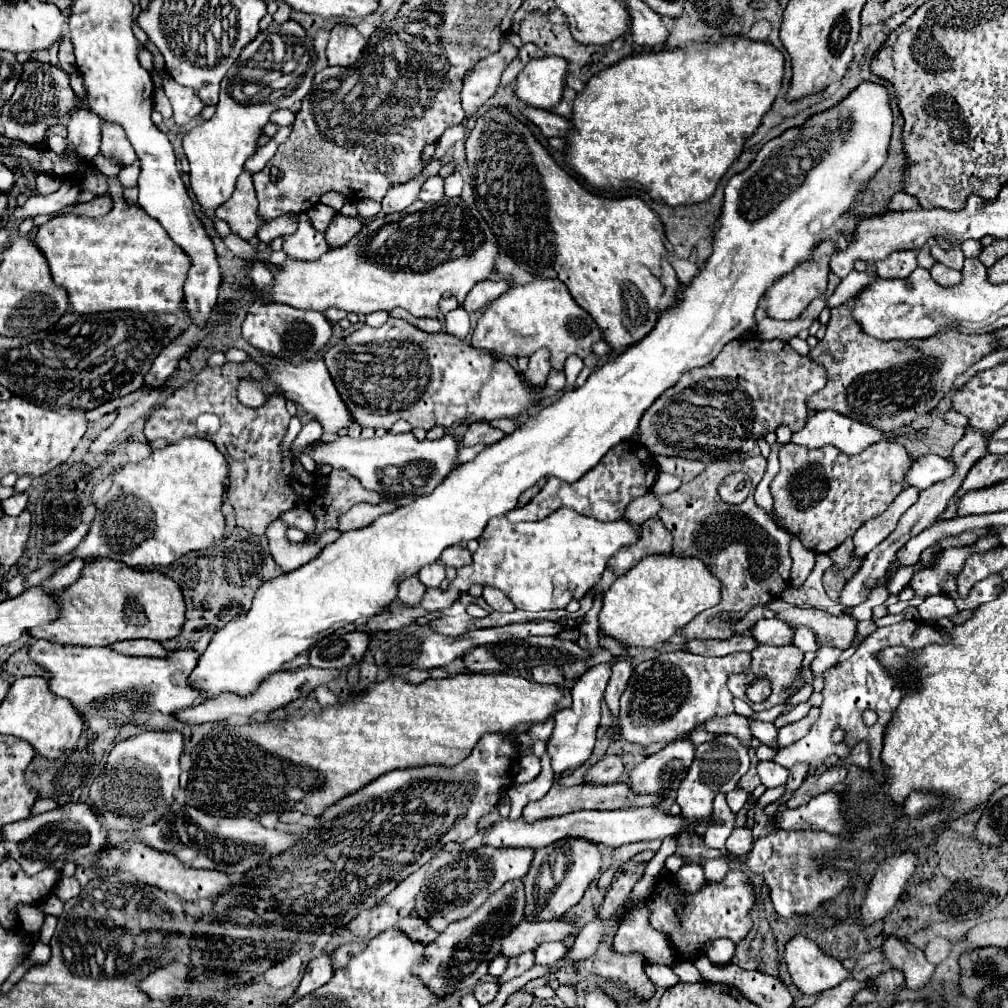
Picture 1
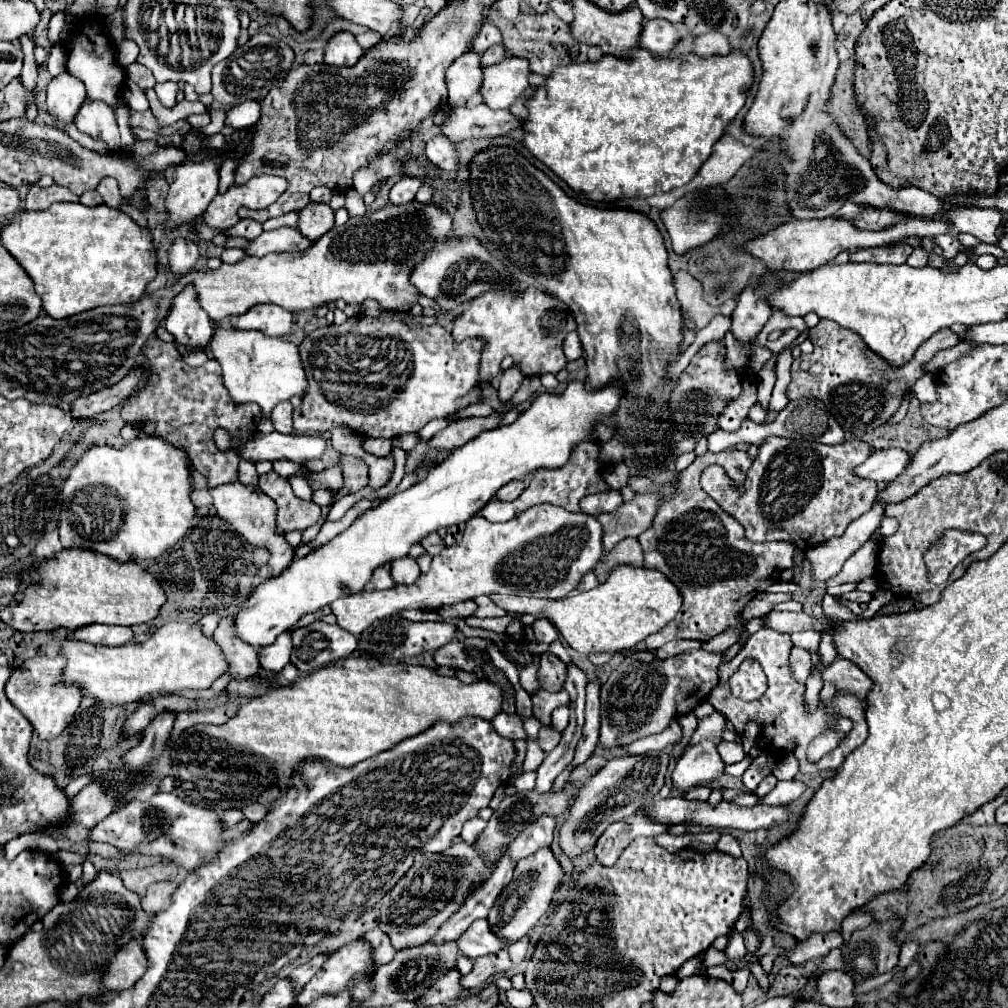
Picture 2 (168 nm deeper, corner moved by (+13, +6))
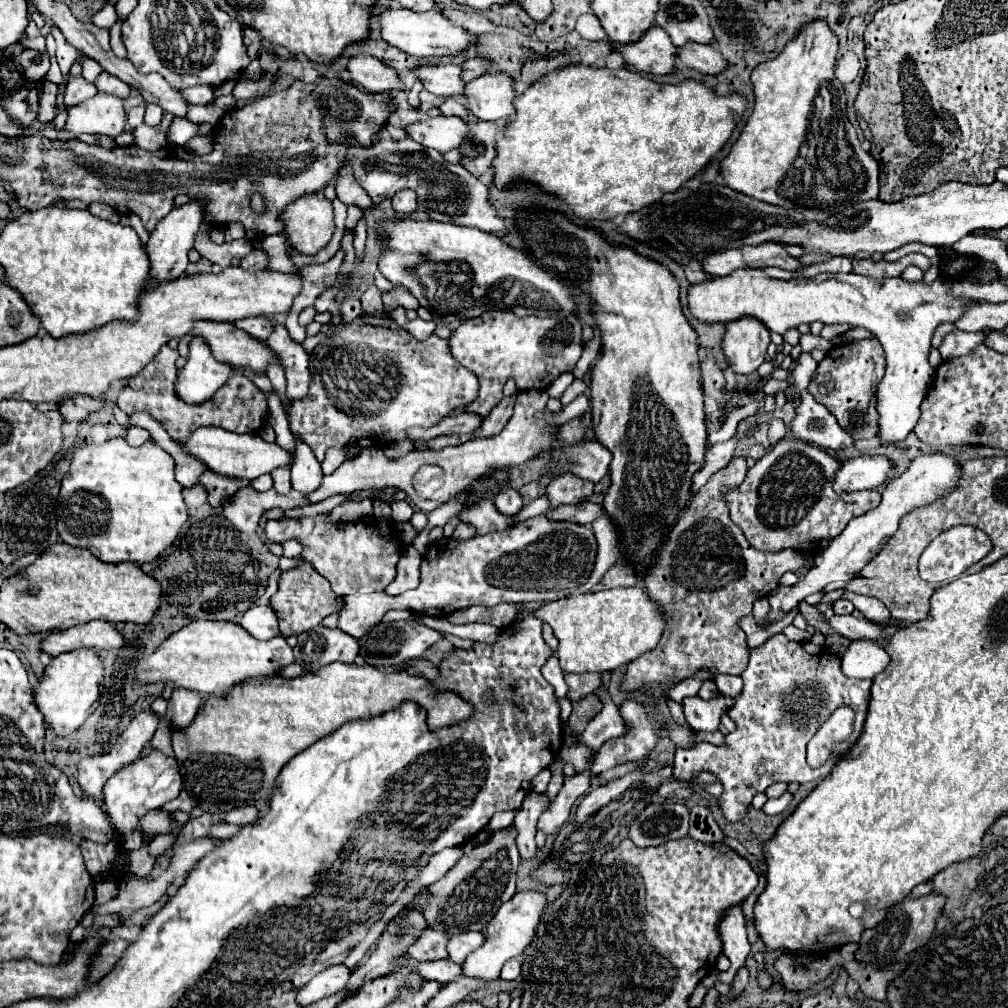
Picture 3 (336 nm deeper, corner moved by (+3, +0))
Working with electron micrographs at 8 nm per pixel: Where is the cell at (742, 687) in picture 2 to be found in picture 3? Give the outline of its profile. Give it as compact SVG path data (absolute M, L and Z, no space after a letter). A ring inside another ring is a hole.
M732 458L726 468L718 470L694 494L684 518L672 528L664 548L656 556L656 566L646 576L646 588L652 602L658 602L668 620L658 646L626 666L620 684L622 692L664 690L692 678L698 670L708 670L710 678L718 674L742 674L750 652L738 620L752 612L756 598L768 596L778 586L784 572L812 566L812 562L806 562L792 548L772 554L752 548L742 530L730 520L726 492L740 486L746 472L744 458Z

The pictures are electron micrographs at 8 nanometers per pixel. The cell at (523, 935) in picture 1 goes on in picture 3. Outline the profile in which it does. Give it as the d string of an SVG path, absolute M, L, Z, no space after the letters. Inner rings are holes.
M464 932L448 940L448 960L462 964L464 958L484 942L482 932Z

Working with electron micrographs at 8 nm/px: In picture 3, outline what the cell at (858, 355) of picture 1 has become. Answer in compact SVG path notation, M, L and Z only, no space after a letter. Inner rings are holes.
M858 340L842 346L830 348L828 356L818 364L808 392L824 404L832 416L836 416L838 424L854 438L872 438L878 430L878 412L876 412L876 396L872 386L878 384L884 376L884 354L880 350L878 340Z

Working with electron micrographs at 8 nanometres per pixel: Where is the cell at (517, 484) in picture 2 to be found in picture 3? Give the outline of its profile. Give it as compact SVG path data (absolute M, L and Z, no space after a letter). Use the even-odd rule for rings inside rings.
M506 488L506 490L502 490L500 494L494 496L494 504L496 504L498 512L502 512L504 516L514 516L522 508L522 498L516 490Z

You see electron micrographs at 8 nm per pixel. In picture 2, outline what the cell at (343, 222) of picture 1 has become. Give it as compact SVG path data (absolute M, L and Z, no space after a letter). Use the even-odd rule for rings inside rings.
M310 202L302 212L300 212L300 222L298 230L310 238L312 242L320 236L324 236L330 228L334 226L334 210L328 204L316 204Z

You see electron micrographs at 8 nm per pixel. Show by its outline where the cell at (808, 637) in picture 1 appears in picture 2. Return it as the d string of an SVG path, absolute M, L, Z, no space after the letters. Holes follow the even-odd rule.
M794 646L792 652L790 652L790 670L792 670L794 680L796 680L798 684L804 684L806 678L808 678L808 674L810 674L810 668L812 668L812 664L810 664L810 654L808 654L806 650Z

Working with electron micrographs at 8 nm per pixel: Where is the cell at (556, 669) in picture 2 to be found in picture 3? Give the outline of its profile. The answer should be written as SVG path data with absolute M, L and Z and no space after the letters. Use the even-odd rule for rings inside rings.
M566 674L566 682L570 686L568 698L572 702L576 702L576 700L592 694L602 684L602 676L600 674Z

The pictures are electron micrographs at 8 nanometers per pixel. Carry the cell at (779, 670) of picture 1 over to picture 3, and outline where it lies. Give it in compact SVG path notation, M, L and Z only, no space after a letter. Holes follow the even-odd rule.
M784 634L768 638L750 654L748 668L742 672L744 690L734 700L728 716L736 722L736 730L724 736L724 746L676 750L674 778L692 782L700 772L714 774L724 786L718 798L718 808L724 818L738 822L746 816L756 792L764 792L774 782L810 782L824 780L832 766L840 760L842 746L852 746L862 734L872 680L846 678L840 670L840 656L826 652L826 662L820 660L822 648L812 642L792 642ZM796 690L806 692L800 704L788 704ZM840 706L854 710L852 734L836 746L834 756L820 768L810 768L806 762L806 746L818 728Z

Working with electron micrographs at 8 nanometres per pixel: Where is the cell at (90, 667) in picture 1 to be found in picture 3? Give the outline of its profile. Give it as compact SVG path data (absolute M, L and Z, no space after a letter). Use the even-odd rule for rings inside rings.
M228 620L192 622L172 634L150 656L138 660L136 676L142 682L170 682L204 694L222 694L250 676L276 676L284 666L294 662L292 648L284 636L274 640L256 640L240 624Z

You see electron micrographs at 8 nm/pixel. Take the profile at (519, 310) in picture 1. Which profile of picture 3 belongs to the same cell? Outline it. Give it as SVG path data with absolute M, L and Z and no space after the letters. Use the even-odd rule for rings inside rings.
M484 312L478 318L464 320L450 336L448 346L452 356L468 370L478 376L480 390L472 404L462 410L478 416L488 416L490 410L502 400L502 386L506 380L514 380L516 388L522 390L546 390L552 380L564 372L572 372L582 354L582 328L556 330L556 320L526 316L518 318L512 312Z

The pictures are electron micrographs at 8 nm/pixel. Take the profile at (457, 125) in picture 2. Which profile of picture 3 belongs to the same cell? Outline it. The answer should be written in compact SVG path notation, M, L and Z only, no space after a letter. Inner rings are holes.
M422 118L414 124L406 126L406 134L424 144L424 148L434 148L438 152L456 150L468 136L468 128L460 118Z

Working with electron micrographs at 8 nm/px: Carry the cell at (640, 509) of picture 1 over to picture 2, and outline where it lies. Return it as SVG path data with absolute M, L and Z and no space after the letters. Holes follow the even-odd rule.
M610 490L610 492L602 492L602 494L594 494L588 498L582 498L582 512L598 516L610 510L618 510L618 506L622 506L624 498L618 490Z

